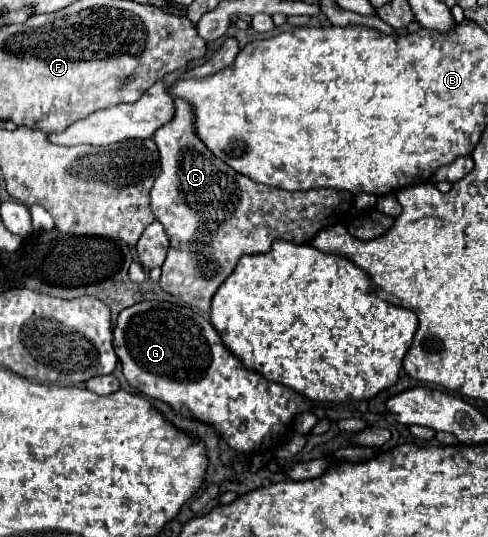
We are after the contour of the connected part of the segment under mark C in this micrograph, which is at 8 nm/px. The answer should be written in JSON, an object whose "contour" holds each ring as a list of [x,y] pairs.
{"contour":[[[175,99],[175,117],[167,127],[155,131],[153,139],[161,155],[161,173],[151,189],[151,211],[159,223],[163,223],[169,235],[169,251],[163,263],[159,285],[165,293],[181,299],[189,307],[197,307],[203,313],[211,311],[211,297],[219,285],[233,273],[241,255],[265,253],[275,239],[287,239],[293,243],[311,243],[323,227],[335,225],[353,207],[353,195],[337,189],[309,189],[309,191],[285,191],[269,185],[255,183],[245,175],[233,171],[227,163],[217,159],[195,131],[193,105]]]}

